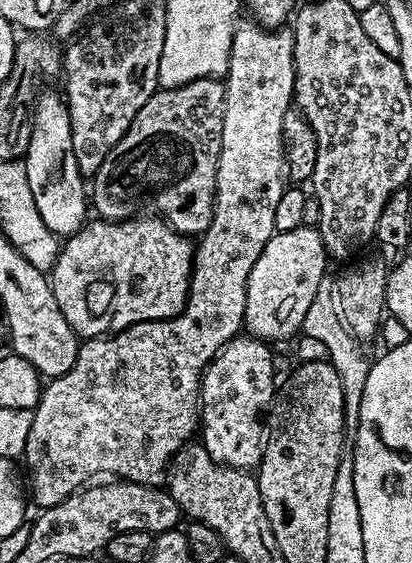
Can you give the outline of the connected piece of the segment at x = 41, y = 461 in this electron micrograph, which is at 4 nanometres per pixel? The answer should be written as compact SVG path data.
M250 18L239 19L234 25L232 44L226 75L224 77L226 93L224 94L224 106L222 107L222 141L220 142L220 158L216 170L216 186L214 187L214 213L208 230L202 233L194 249L194 271L190 274L190 293L186 304L182 307L182 313L174 316L171 320L145 320L134 324L123 332L115 332L109 336L95 336L86 338L79 343L76 362L72 362L72 370L68 374L60 374L53 377L41 389L38 404L32 409L32 430L28 430L28 442L24 453L26 468L25 475L28 477L28 492L38 503L39 509L56 506L61 500L68 499L73 492L91 483L92 478L98 478L101 472L105 475L119 480L131 480L137 484L161 485L167 479L168 469L174 455L186 444L195 439L200 428L200 405L198 403L198 391L202 385L204 370L212 362L212 358L221 350L232 337L239 335L246 318L246 291L248 290L248 274L252 266L256 266L256 258L260 258L260 250L268 246L268 242L274 237L274 223L276 222L276 206L280 203L280 194L284 187L284 177L288 169L284 158L284 142L282 141L281 124L284 122L284 114L292 106L294 99L294 33L289 27L283 26L276 29L263 28L261 24Z

